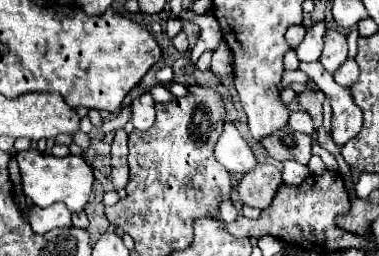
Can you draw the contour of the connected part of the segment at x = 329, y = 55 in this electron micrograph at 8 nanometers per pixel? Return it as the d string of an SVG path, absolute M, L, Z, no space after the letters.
M331 28L325 32L323 40L325 40L325 48L319 62L333 74L347 60L347 42L341 32Z

